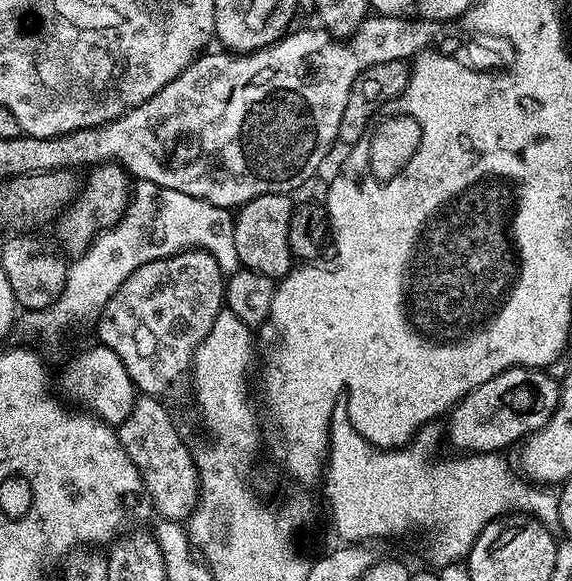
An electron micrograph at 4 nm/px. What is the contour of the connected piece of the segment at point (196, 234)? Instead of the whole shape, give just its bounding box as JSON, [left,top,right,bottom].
[17,180,240,344]

